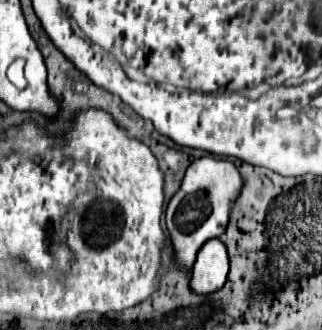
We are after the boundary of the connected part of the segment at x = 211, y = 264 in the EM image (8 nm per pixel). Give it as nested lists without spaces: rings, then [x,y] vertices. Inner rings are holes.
[[[212,238],[200,248],[200,254],[192,266],[190,286],[198,294],[210,294],[224,286],[230,270],[230,258],[226,244],[220,238]]]

